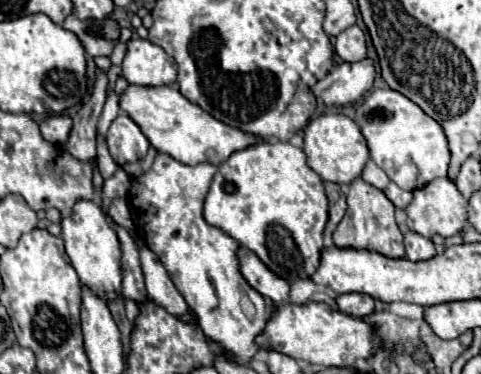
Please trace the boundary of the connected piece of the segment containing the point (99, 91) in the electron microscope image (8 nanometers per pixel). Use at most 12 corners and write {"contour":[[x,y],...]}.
{"contour":[[98,70],[90,100],[62,144],[80,162],[96,162],[96,124],[108,78]]}

